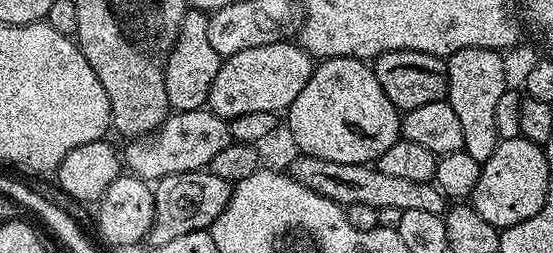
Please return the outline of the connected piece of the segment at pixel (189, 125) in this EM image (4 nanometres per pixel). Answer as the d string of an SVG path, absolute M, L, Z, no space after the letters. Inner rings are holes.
M207 108L176 112L167 116L154 134L128 141L125 152L123 148L123 162L134 175L155 182L171 173L196 172L208 167L213 157L232 142L230 123Z

